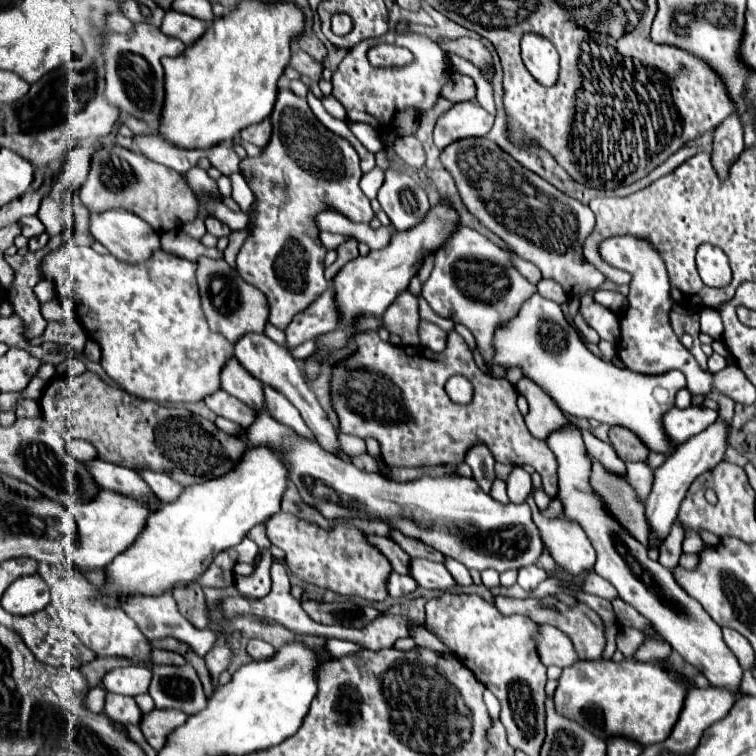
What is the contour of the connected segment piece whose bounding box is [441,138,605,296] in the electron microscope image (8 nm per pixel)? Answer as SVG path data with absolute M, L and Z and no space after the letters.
M487 138L459 140L457 144L441 152L441 162L453 174L455 184L469 212L475 214L491 232L503 238L517 256L533 262L543 272L543 278L559 282L569 296L583 296L587 292L601 288L605 276L601 276L601 272L583 258L583 242L595 226L595 216L589 206L581 204L579 200L571 200L569 196L553 188L549 182L541 180L527 168L521 168L521 164L517 164L509 154L501 152L501 148L497 148L497 144L491 144L491 140Z

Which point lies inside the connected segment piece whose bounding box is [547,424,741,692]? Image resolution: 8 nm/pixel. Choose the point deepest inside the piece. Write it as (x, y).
(647, 586)

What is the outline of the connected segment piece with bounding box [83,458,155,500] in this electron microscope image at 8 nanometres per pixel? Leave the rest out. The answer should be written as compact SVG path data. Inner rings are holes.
M99 458L87 460L83 464L97 486L109 488L113 492L121 492L125 496L141 498L141 500L155 500L155 494L151 492L151 488L141 480L141 476L135 470L121 468L117 464L109 464Z

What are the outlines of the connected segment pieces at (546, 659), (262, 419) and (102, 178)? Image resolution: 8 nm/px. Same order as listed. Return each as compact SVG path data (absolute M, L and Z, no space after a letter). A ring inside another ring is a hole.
M541 624L537 634L533 636L533 640L535 640L539 660L545 666L567 668L579 660L571 640L563 632L557 632L557 628L553 628L553 626Z
M231 356L221 370L221 390L259 410L255 424L247 430L251 444L265 444L285 458L291 482L297 486L305 504L317 508L327 520L377 520L405 536L423 540L427 546L441 554L465 564L469 570L493 568L499 574L507 570L519 570L535 564L543 552L541 536L531 520L529 504L501 504L485 494L473 478L453 476L421 476L411 482L395 482L383 474L365 472L353 464L329 456L323 448L295 434L289 426L279 424L263 410L263 384L253 380L245 368ZM379 500L385 506L389 522L379 518Z
M113 146L111 150L99 148L95 152L91 172L79 190L79 198L89 212L97 214L113 208L125 208L143 218L155 232L159 232L159 228L161 232L181 228L185 222L195 220L199 212L197 198L179 172L149 160L143 154L137 156L121 146Z

